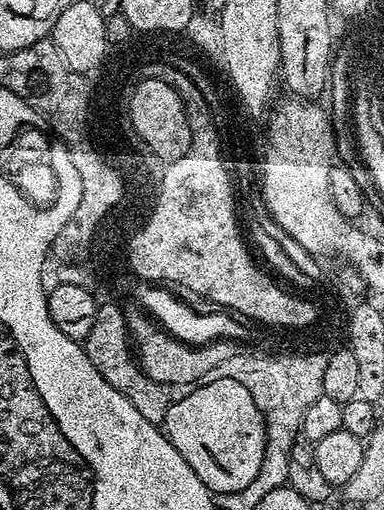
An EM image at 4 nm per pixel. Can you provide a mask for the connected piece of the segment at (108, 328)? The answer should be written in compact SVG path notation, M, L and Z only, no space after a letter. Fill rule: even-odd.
M106 300L99 305L96 312L96 324L92 324L92 332L88 332L84 340L88 360L92 360L96 372L100 372L100 376L104 376L104 380L108 380L108 384L112 384L116 392L124 395L132 404L132 408L136 408L136 412L144 416L144 420L155 424L165 423L166 413L172 401L171 391L161 386L156 380L149 378L138 365L130 341L130 329L126 323L126 310L112 301Z

